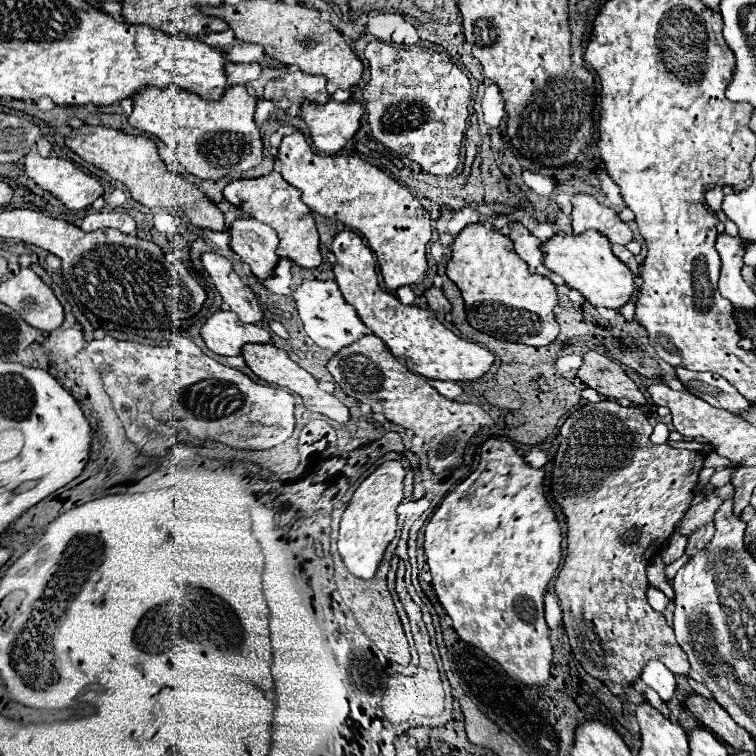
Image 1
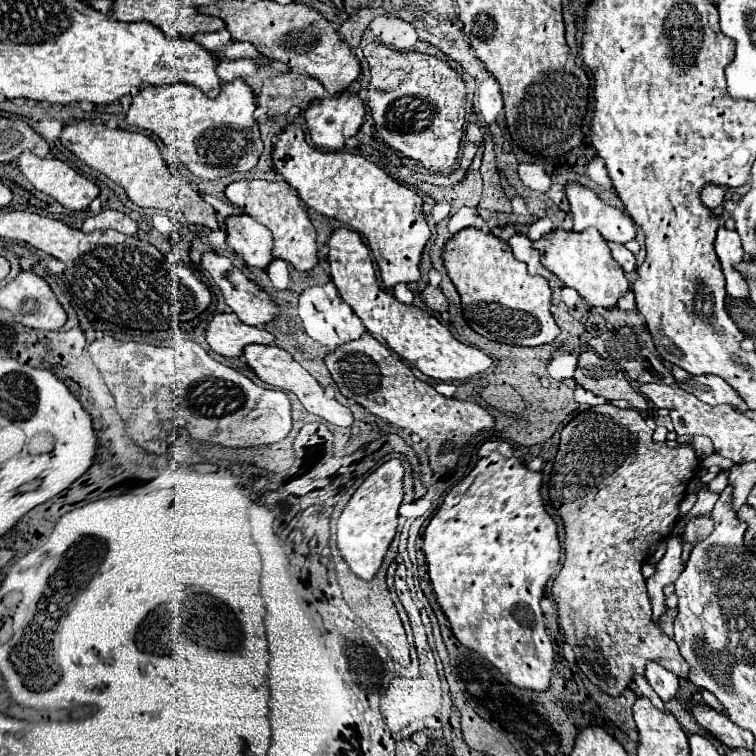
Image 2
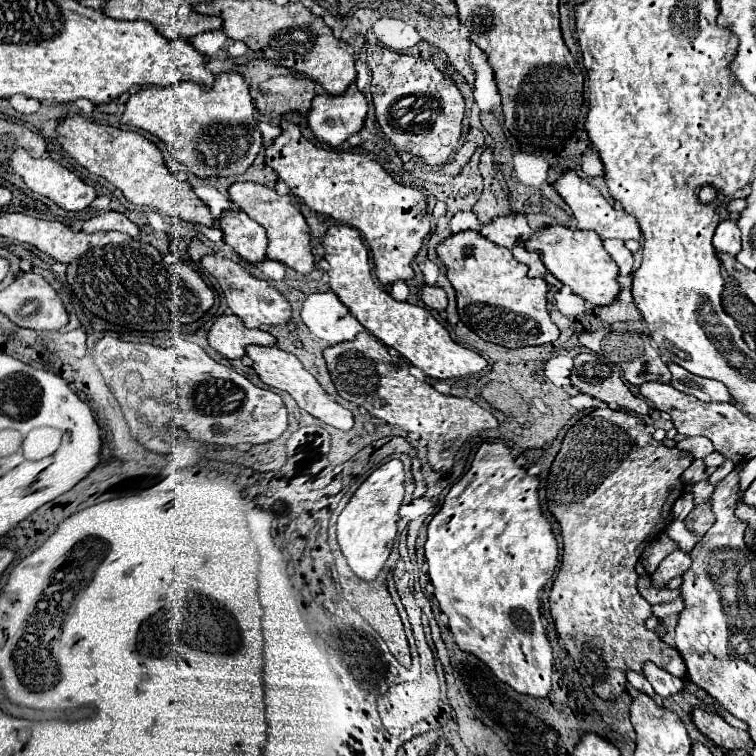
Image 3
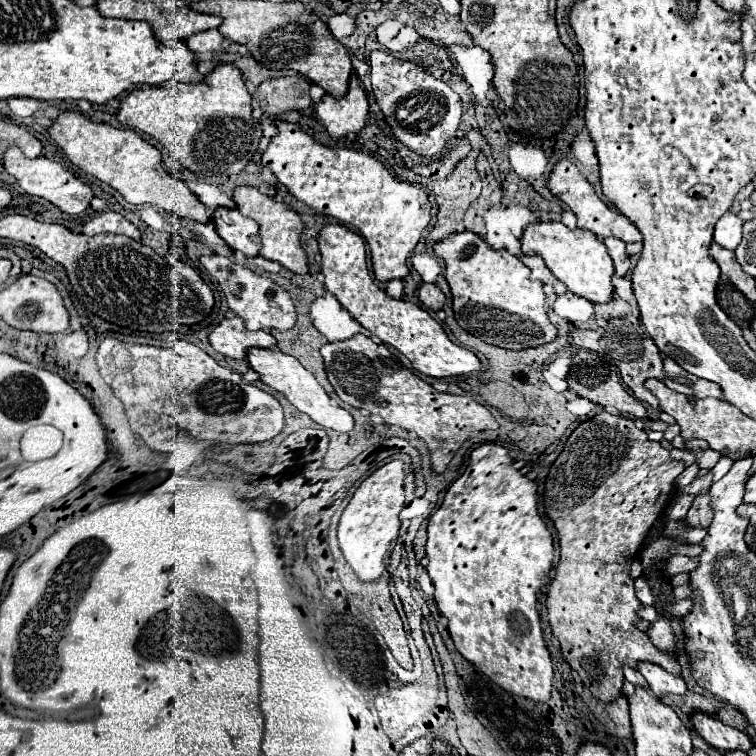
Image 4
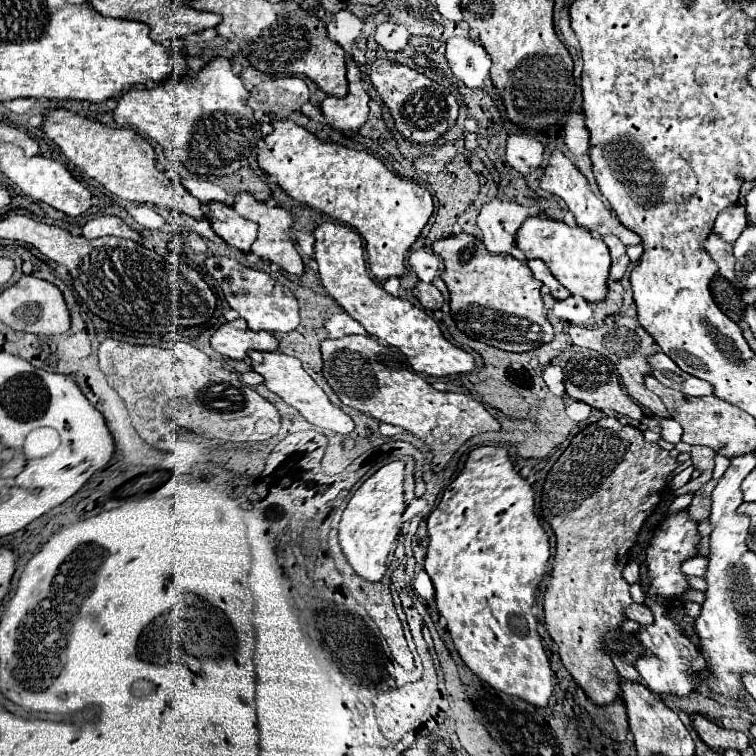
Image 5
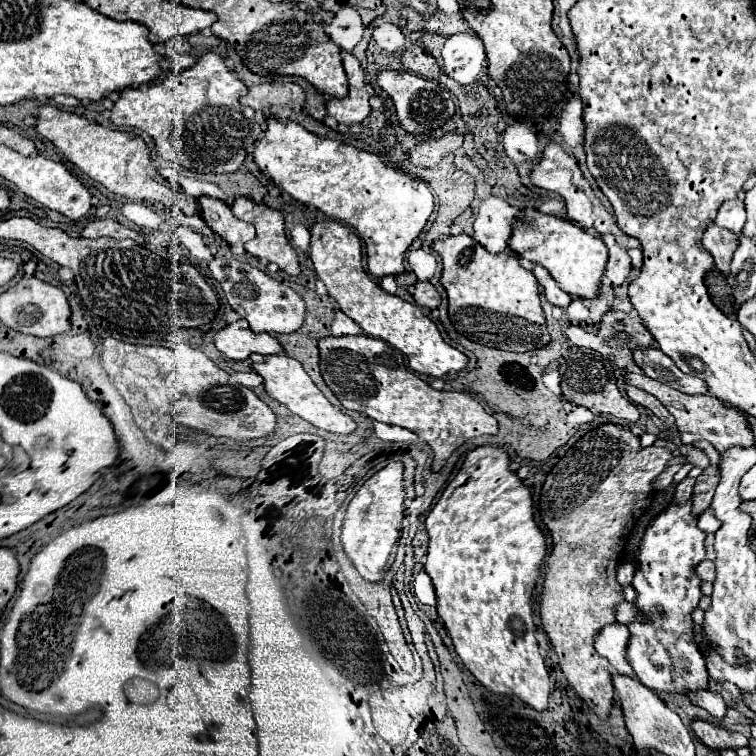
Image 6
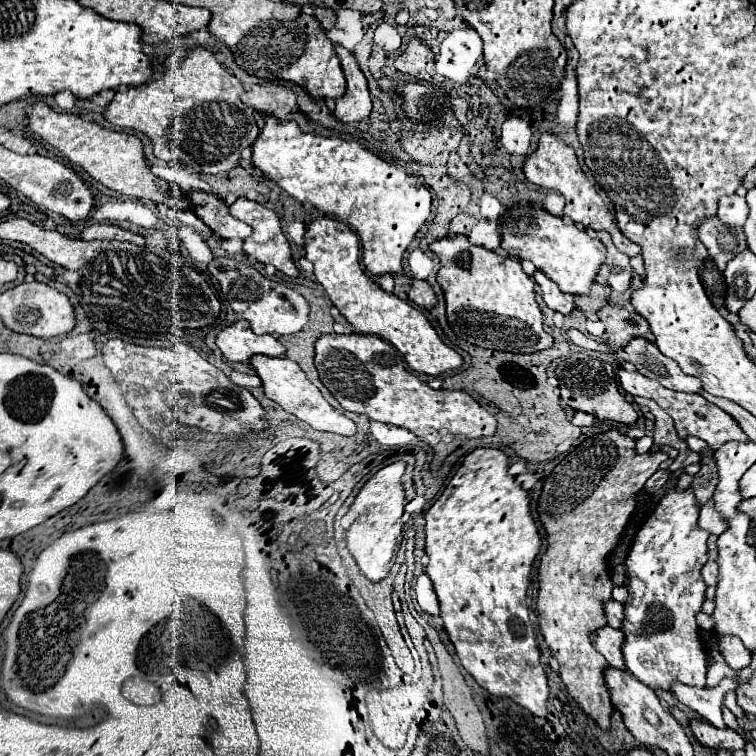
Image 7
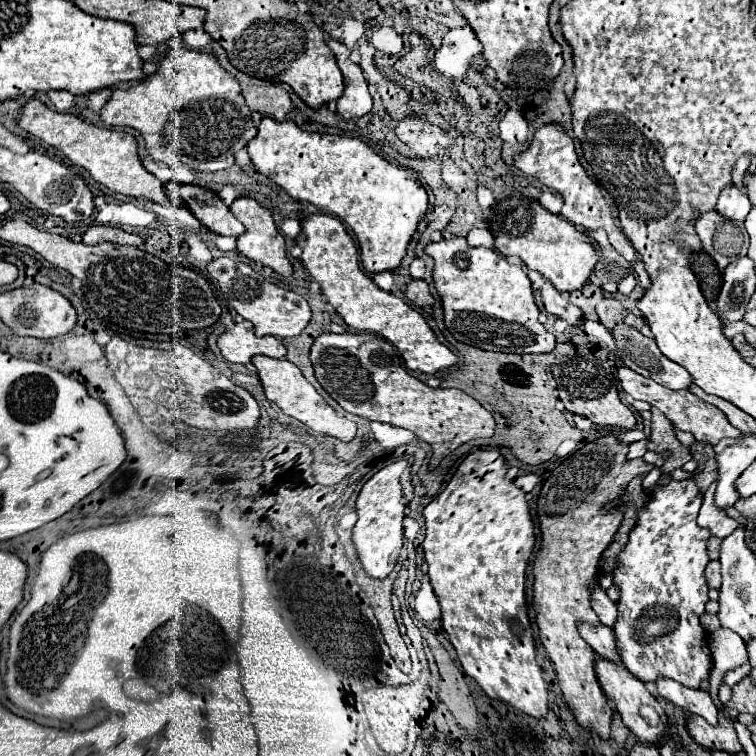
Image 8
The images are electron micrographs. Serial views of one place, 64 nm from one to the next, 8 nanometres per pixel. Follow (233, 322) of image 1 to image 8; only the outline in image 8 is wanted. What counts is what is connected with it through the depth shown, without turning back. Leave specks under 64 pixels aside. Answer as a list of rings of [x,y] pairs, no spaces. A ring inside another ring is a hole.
[[[238,322],[232,330],[226,330],[218,338],[218,348],[228,362],[248,364],[252,356],[264,354],[270,358],[284,358],[286,348],[274,336],[256,336],[252,322]]]

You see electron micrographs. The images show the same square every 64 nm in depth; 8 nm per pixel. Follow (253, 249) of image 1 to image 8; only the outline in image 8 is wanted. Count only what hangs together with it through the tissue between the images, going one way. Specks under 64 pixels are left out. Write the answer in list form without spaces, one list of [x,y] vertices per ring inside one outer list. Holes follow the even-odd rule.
[[[178,184],[178,192],[180,198],[186,202],[186,206],[190,208],[190,212],[212,232],[220,236],[236,236],[236,238],[246,232],[244,224],[230,214],[228,206],[220,200],[216,192],[190,184],[186,186]]]

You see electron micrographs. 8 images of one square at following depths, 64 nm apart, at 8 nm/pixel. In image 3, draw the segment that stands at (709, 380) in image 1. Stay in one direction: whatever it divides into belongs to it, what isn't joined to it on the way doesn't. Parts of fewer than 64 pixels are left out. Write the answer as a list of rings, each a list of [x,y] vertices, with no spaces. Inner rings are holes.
[[[668,364],[668,368],[672,372],[672,386],[676,390],[692,394],[702,402],[734,402],[734,398],[722,382],[688,374],[678,364]]]

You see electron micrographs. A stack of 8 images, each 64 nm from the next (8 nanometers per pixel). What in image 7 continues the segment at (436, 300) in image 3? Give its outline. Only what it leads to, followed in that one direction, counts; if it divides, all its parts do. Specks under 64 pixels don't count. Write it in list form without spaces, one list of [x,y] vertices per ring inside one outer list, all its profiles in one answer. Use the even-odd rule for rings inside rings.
[[[416,280],[412,284],[412,288],[408,290],[408,296],[416,306],[422,306],[426,310],[430,310],[430,308],[434,308],[438,304],[438,298],[436,298],[436,294],[434,294],[434,290],[432,290],[432,286],[428,282],[418,282]]]

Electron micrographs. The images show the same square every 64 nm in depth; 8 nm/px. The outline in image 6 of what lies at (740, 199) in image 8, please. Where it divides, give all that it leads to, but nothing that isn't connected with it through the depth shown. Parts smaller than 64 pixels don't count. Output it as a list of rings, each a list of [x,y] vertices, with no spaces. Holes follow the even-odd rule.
[[[730,200],[724,202],[718,210],[718,216],[714,220],[718,226],[730,230],[734,236],[742,236],[742,228],[746,222],[746,210],[744,210],[744,202],[742,200]]]

